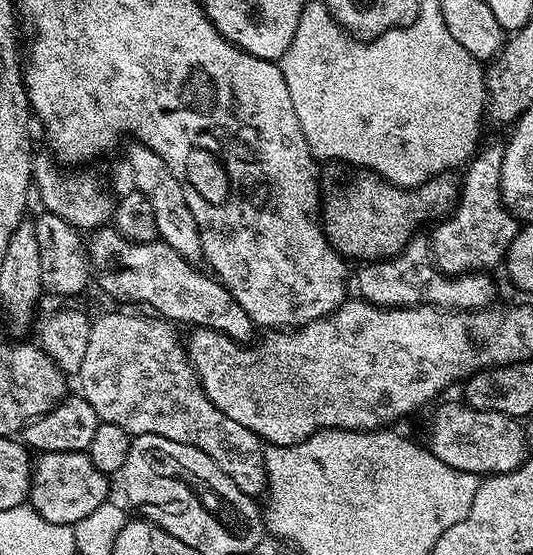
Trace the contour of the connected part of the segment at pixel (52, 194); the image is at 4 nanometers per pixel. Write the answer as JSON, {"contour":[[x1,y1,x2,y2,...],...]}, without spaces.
{"contour":[[50,154,36,155,33,160,33,188,36,193,39,191,39,200,43,203,43,206,41,206,43,212,53,213,76,230,102,228,114,217,117,200,115,196,111,197,110,190,103,185,103,180,97,173,83,171,87,170,76,170,74,167,60,164]]}

